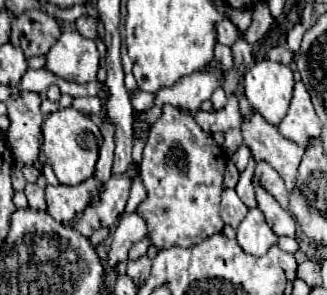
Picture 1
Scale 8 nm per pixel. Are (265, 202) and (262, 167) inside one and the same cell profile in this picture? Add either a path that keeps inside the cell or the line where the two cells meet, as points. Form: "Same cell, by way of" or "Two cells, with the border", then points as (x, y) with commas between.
Two cells, with the border (254, 177), (256, 181), (260, 182), (260, 185), (263, 185), (264, 189), (267, 189), (268, 193), (272, 194), (272, 197), (284, 209), (289, 210)

